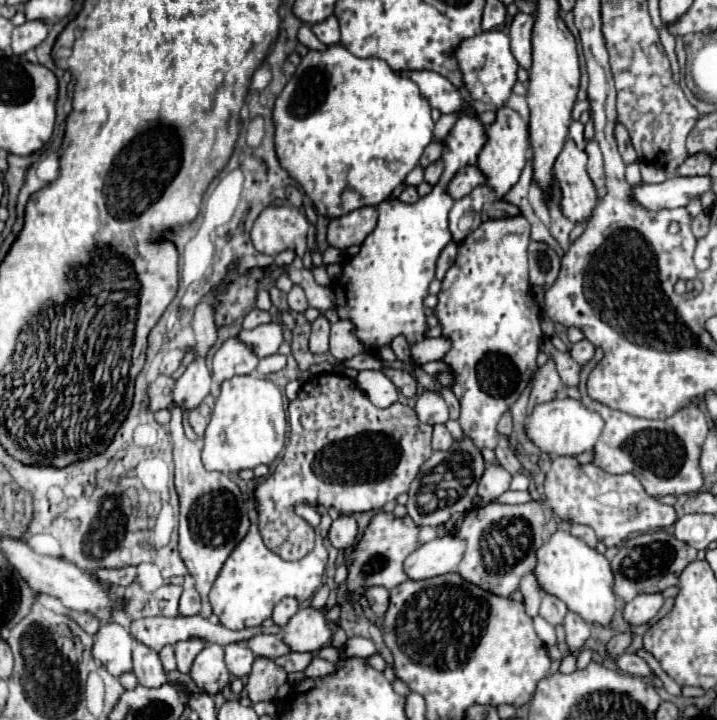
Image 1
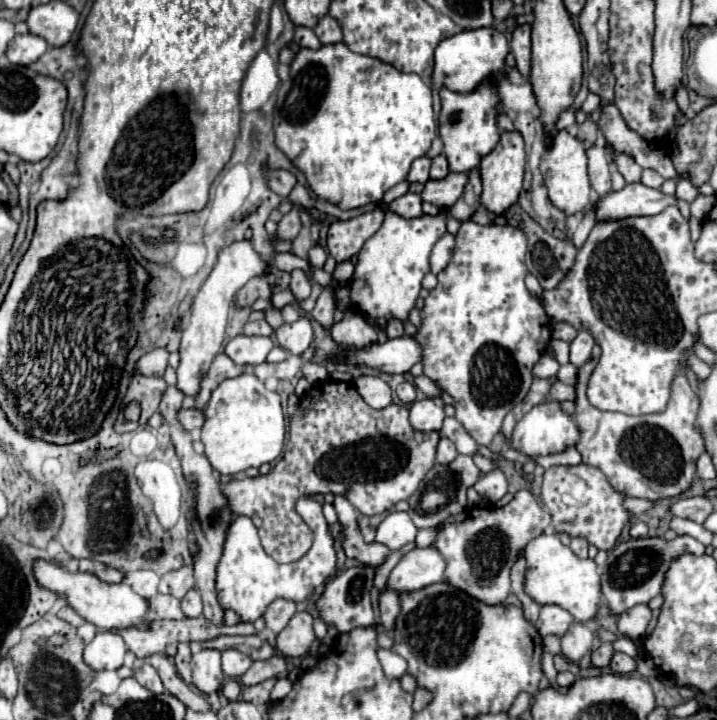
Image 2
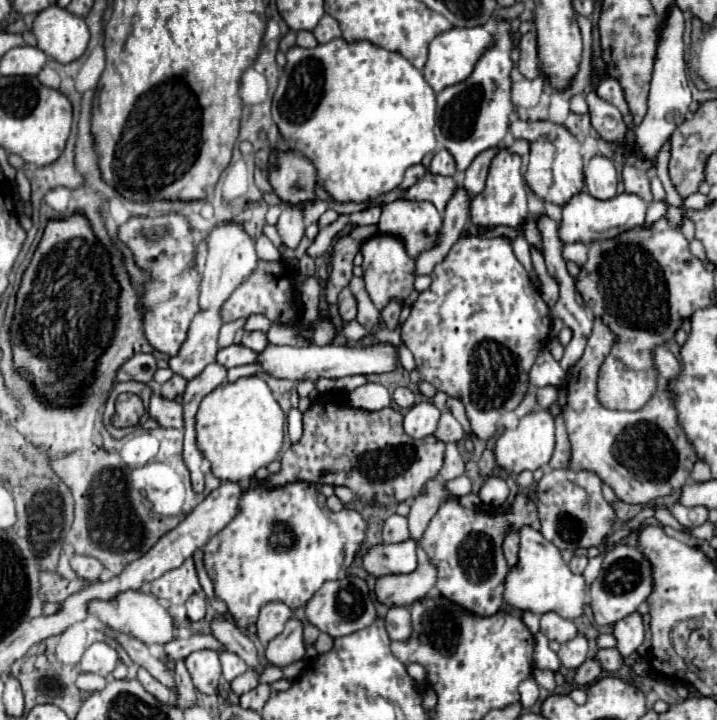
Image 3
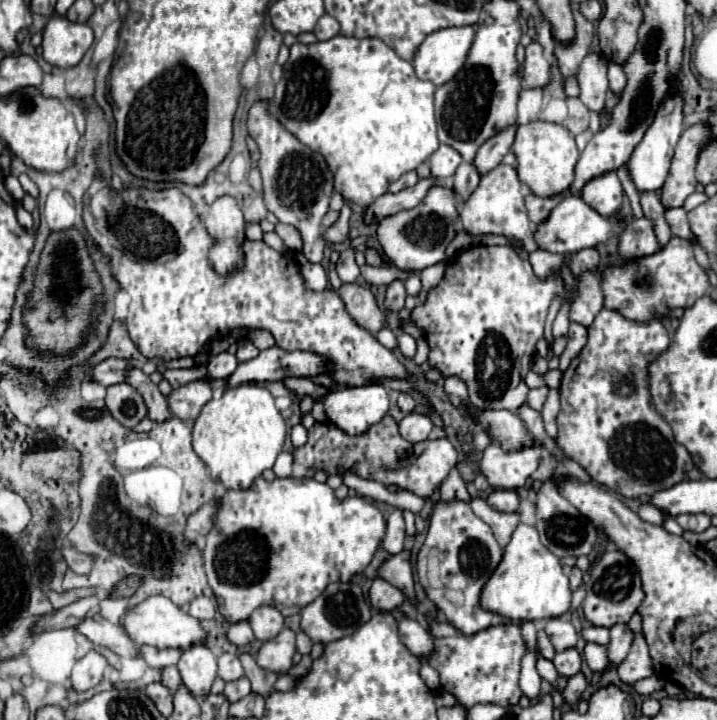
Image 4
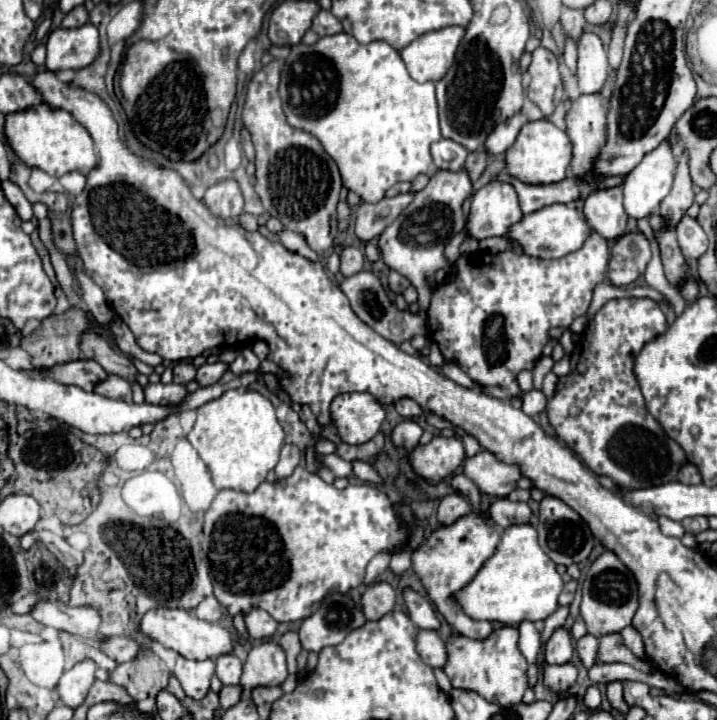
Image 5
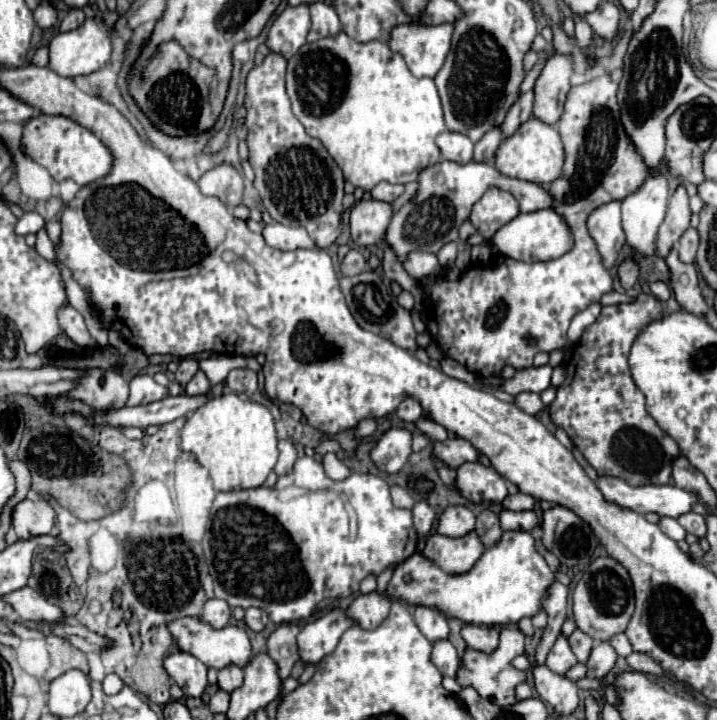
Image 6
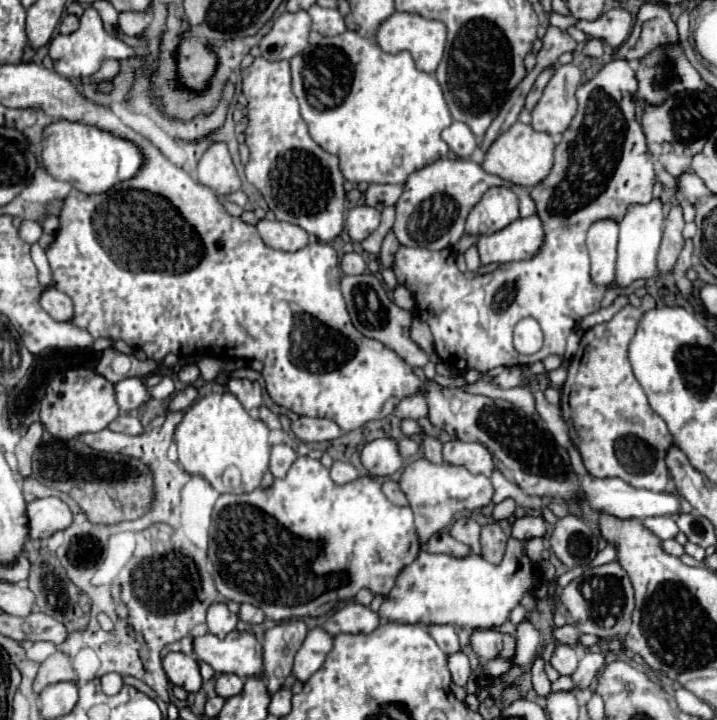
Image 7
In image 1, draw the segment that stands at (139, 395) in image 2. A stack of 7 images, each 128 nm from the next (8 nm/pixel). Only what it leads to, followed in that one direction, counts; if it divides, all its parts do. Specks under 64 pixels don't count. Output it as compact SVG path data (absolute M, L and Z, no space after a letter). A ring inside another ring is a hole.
M158 376L150 388L148 388L148 400L150 400L150 408L156 412L160 408L168 408L172 402L172 390L174 390L176 382L170 376Z

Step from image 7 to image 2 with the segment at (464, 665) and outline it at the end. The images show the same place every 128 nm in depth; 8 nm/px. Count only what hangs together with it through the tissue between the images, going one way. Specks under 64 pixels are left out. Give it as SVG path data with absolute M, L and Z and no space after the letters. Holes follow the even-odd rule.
M382 590L380 598L378 598L378 610L380 610L380 622L382 626L390 632L394 628L394 620L400 612L400 602L398 602L398 594L392 590Z

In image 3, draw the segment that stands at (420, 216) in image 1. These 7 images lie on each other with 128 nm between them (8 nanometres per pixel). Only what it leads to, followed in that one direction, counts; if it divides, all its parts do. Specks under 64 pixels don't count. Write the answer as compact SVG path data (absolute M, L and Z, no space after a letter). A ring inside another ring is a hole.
M498 22L498 34L494 36L494 46L478 60L474 72L468 80L448 86L438 94L438 112L436 112L436 140L444 146L456 160L456 170L464 172L470 162L484 150L500 146L508 132L510 112L514 110L510 102L510 60L512 40L510 40L510 24ZM376 234L362 244L362 256L364 256L362 278L366 282L366 292L374 302L374 306L382 310L384 304L388 304L388 300L400 300L400 306L402 306L404 300L412 294L414 278L416 278L416 268L414 268L416 258L408 256L404 240L392 234Z

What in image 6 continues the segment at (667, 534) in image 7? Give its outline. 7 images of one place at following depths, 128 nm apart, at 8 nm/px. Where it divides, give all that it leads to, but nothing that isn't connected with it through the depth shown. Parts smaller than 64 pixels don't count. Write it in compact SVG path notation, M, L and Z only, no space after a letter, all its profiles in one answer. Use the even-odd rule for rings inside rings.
M662 518L660 520L660 530L664 532L664 534L668 534L672 540L676 540L676 542L680 542L680 540L684 540L686 538L686 530L678 524L678 520L674 520L674 518Z

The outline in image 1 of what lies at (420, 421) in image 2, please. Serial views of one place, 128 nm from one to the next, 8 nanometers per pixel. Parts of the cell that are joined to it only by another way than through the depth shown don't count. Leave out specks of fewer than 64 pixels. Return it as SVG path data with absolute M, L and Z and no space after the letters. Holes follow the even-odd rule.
M424 390L416 400L416 414L426 424L446 424L448 404L438 390Z

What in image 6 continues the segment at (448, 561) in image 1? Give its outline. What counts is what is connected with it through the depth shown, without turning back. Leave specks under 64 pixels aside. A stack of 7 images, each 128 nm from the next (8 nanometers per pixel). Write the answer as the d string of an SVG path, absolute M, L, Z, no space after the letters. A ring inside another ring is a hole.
M370 592L370 594L360 594L358 598L354 598L346 614L352 620L356 620L362 628L372 630L382 624L388 612L390 612L390 598L386 594Z

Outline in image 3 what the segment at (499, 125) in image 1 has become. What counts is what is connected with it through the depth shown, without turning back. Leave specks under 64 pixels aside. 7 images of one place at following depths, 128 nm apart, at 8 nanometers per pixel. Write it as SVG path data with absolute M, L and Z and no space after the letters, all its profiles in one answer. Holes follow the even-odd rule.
M500 146L498 154L490 164L484 192L478 194L470 204L470 220L476 226L494 228L502 224L510 228L520 228L526 216L528 216L528 208L526 208L526 190L524 190L524 178L522 178L522 160L506 146Z

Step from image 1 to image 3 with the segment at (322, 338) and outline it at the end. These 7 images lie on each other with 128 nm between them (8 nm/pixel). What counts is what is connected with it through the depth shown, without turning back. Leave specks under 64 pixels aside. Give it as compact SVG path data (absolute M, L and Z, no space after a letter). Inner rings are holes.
M354 226L346 236L340 236L332 248L332 272L326 280L324 298L328 304L336 304L340 288L348 286L352 278L352 260L360 250L360 244L374 236L378 226Z

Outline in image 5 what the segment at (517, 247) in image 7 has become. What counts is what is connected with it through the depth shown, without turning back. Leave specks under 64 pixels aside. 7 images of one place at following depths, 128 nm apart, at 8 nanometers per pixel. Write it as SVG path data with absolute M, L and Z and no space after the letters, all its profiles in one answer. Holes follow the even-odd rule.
M550 204L548 208L526 214L508 232L508 236L518 240L524 252L534 258L562 258L570 252L576 252L588 240L590 234L590 224L584 220L584 214L574 204Z

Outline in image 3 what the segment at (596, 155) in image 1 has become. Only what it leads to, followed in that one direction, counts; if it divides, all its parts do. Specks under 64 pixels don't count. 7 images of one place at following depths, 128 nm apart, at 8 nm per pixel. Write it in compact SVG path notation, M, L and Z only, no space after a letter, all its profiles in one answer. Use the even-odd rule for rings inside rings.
M600 154L592 156L586 162L584 176L586 176L586 188L594 198L610 200L616 196L618 174L616 174L616 168L610 158L600 156Z

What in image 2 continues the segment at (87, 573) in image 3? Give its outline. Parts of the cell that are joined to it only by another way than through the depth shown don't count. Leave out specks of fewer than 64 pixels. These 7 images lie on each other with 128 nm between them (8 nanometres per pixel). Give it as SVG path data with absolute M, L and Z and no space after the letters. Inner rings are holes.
M80 560L80 572L96 574L104 582L122 582L122 578L124 578L124 572L108 568L106 564L96 562L96 560Z

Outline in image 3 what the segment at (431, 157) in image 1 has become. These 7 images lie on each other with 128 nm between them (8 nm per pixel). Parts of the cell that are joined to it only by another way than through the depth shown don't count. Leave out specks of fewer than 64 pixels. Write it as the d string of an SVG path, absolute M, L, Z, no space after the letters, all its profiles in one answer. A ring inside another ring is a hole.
M416 164L416 166L412 166L412 168L408 168L408 172L404 174L404 180L402 180L402 184L400 184L400 188L410 188L412 184L416 184L418 180L422 180L424 178L424 174L426 174L426 168L422 166L422 164Z

